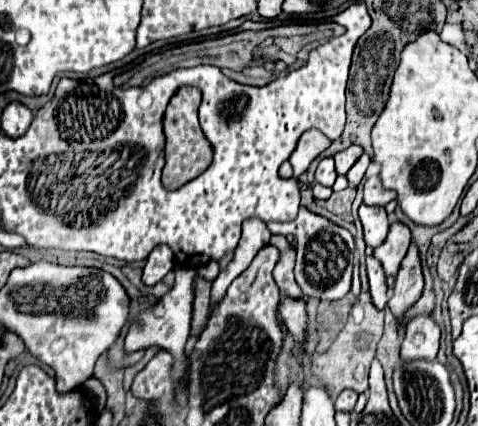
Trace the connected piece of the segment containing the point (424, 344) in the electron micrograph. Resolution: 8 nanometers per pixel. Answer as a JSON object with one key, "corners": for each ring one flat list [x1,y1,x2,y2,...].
{"corners":[[417,316,407,322,405,340,401,344,401,360,435,360,439,350,439,326,431,316]]}

